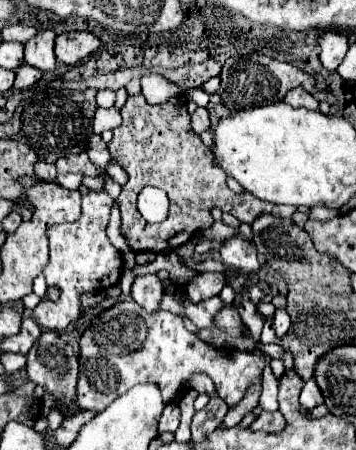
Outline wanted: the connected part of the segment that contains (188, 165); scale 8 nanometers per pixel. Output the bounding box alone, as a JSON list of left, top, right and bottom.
[108,94,294,252]

